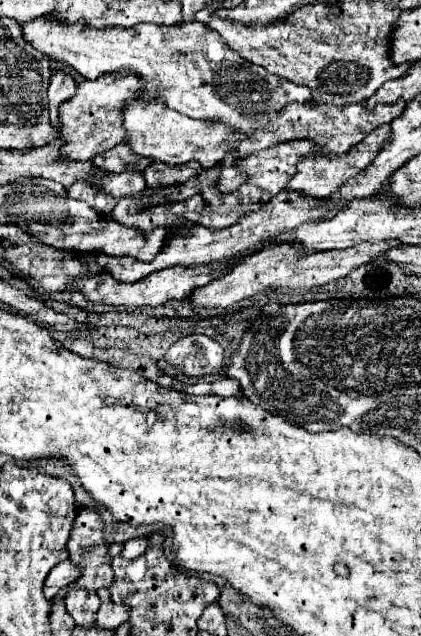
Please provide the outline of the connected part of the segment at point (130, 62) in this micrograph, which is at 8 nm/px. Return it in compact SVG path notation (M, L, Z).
M38 17L22 23L22 35L48 59L60 61L86 79L132 69L144 79L144 95L140 99L162 99L168 109L176 109L192 119L216 119L242 133L252 133L252 129L266 125L286 103L312 101L310 89L244 61L224 45L224 39L216 31L198 21L172 27L140 23L130 29L92 29L82 21L70 25L58 19L48 21L46 17Z

